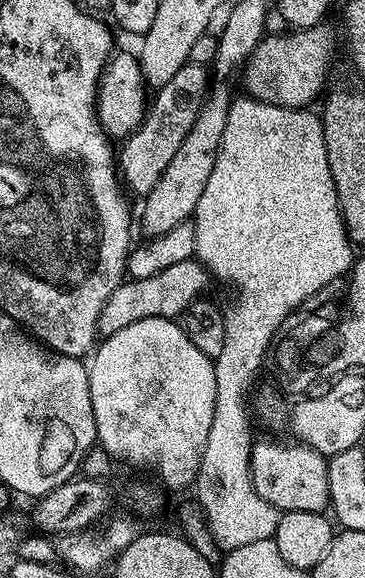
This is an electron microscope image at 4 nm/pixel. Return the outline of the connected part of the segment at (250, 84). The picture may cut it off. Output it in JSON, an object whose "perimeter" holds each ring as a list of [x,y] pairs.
{"perimeter":[[[310,28],[289,33],[273,32],[262,38],[243,67],[244,93],[259,102],[286,106],[288,110],[312,107],[312,102],[317,97],[318,101],[326,89],[325,77],[329,74],[329,57],[333,54],[333,46],[323,31]]]}

